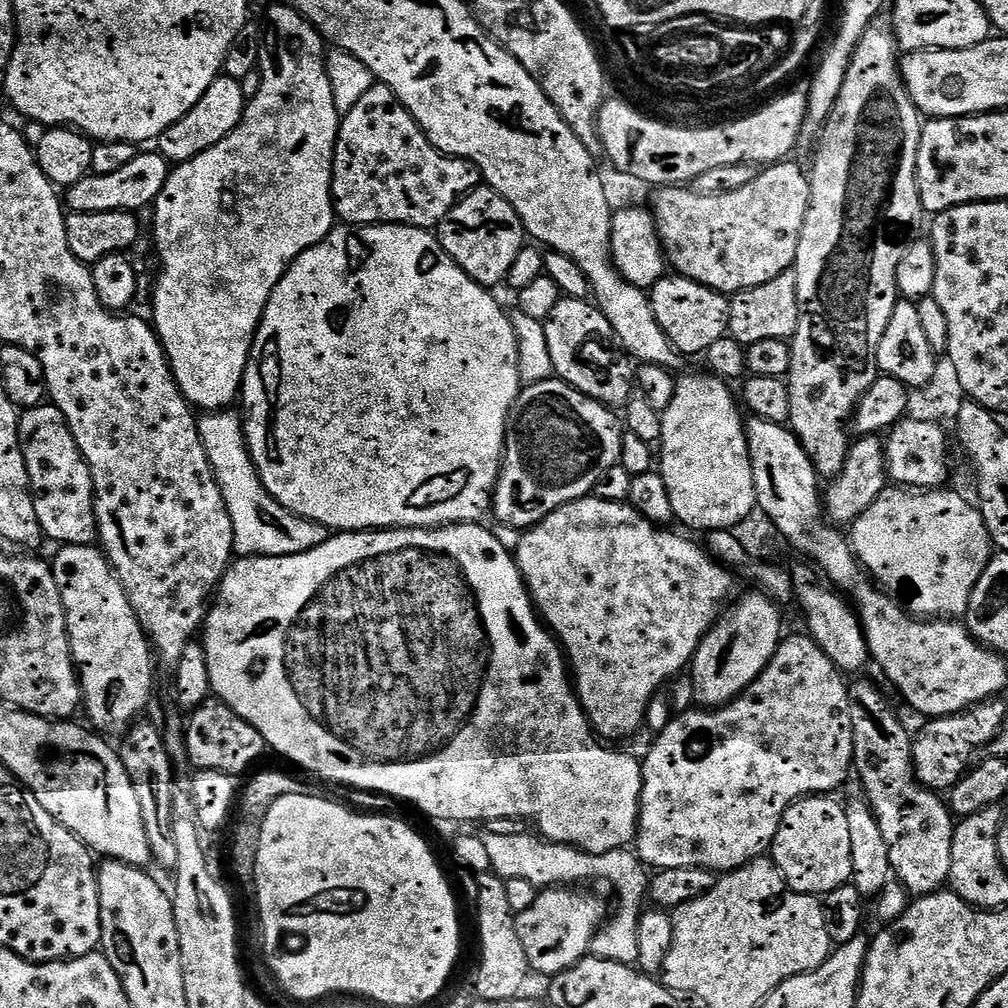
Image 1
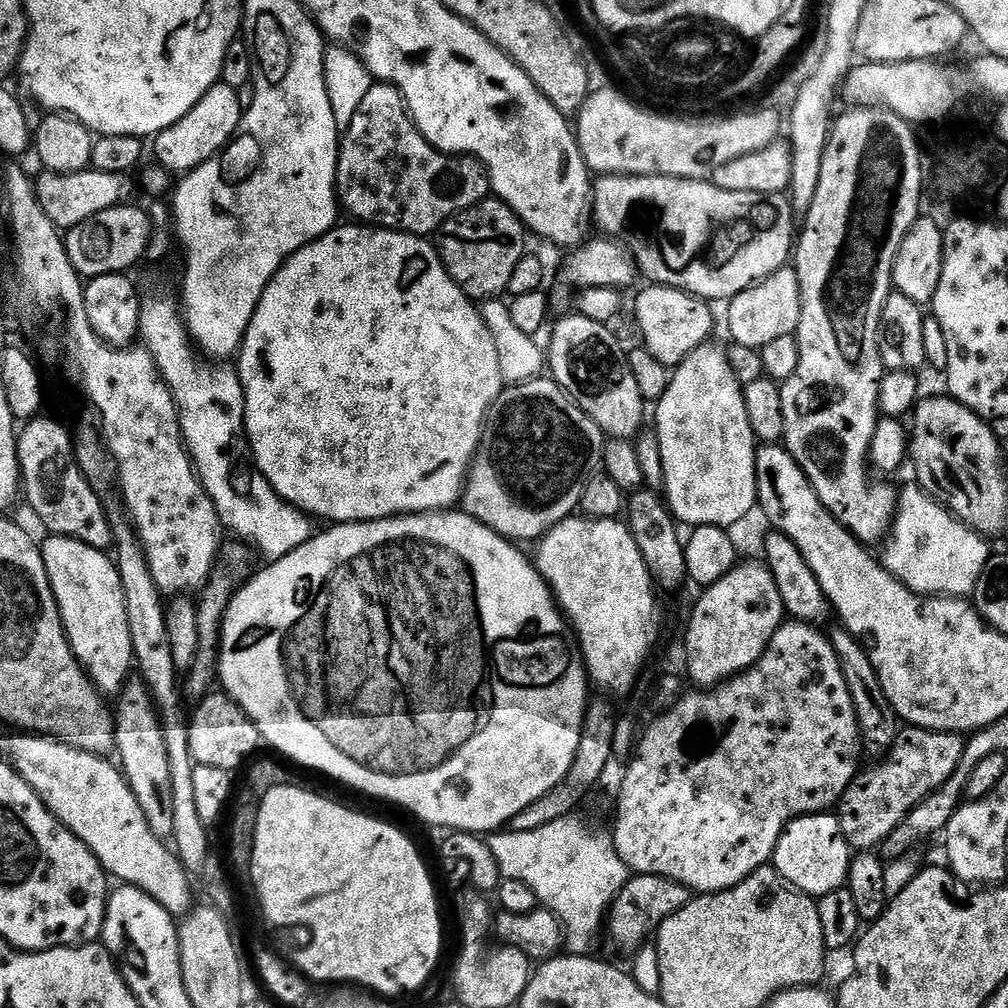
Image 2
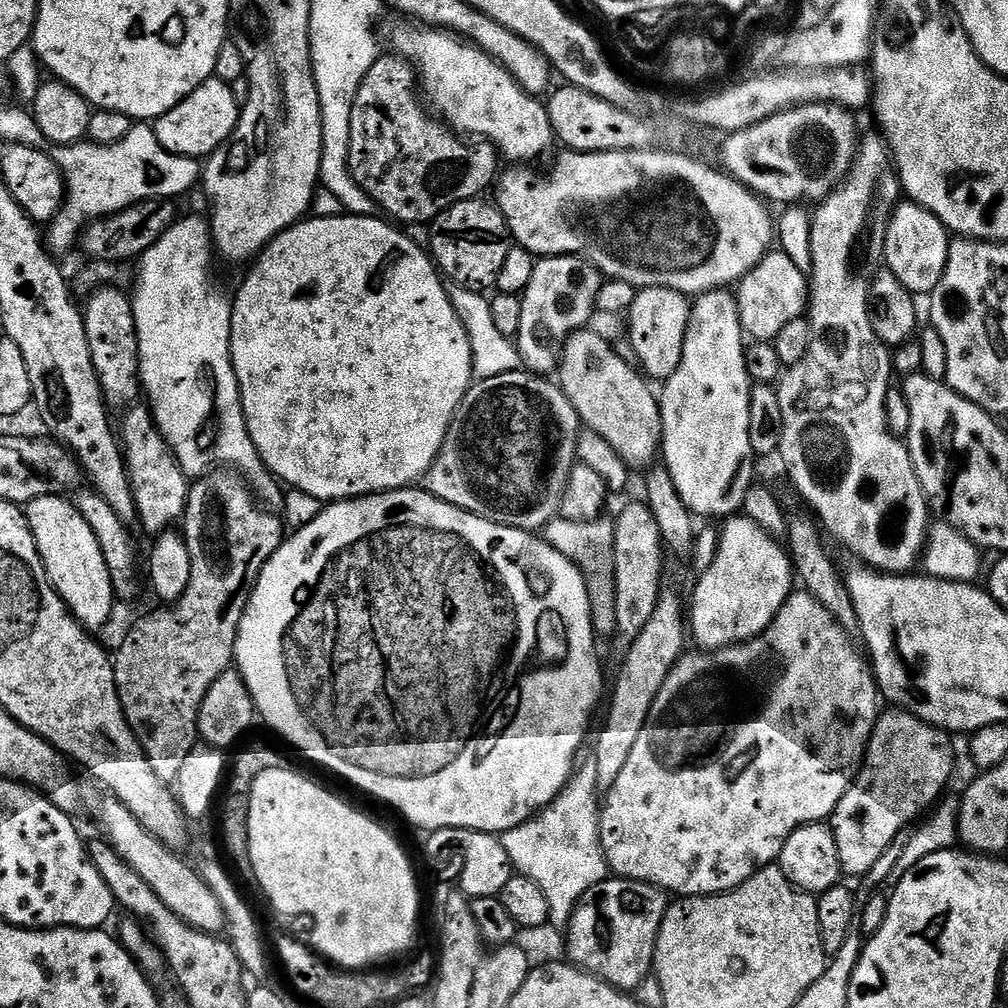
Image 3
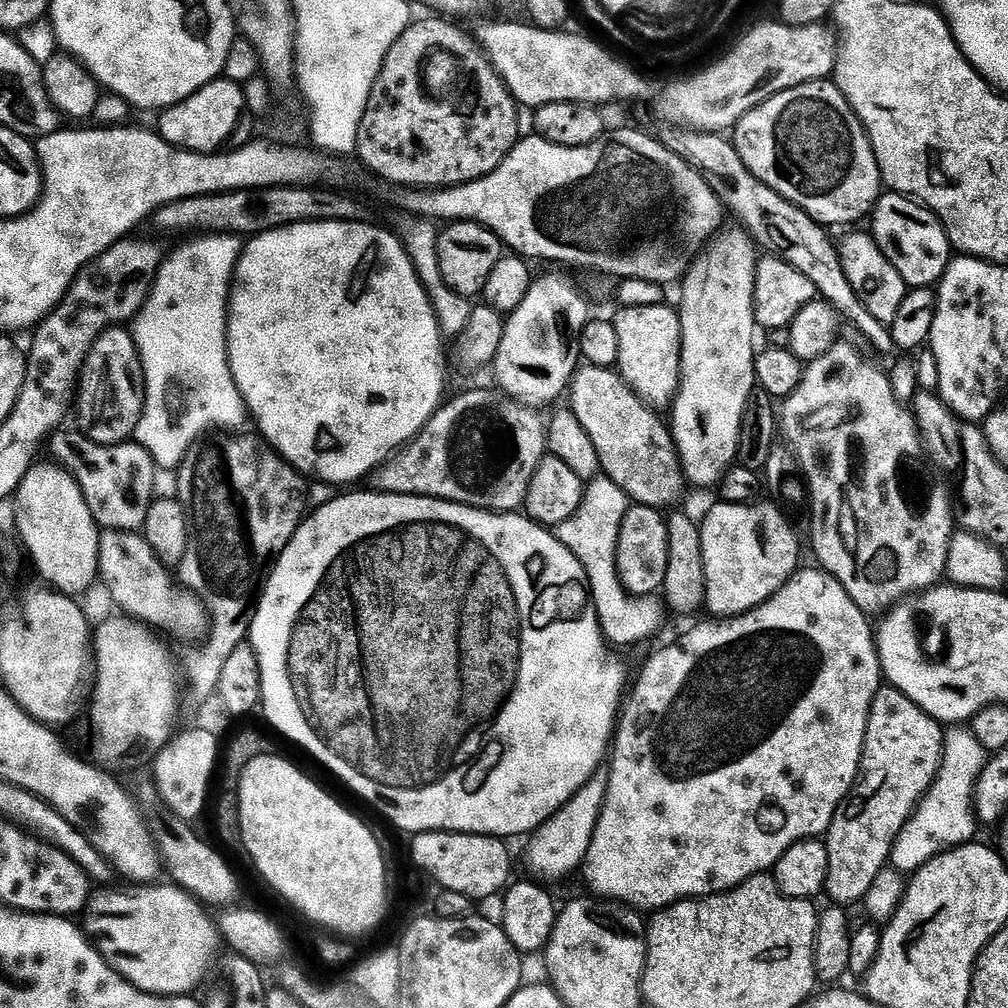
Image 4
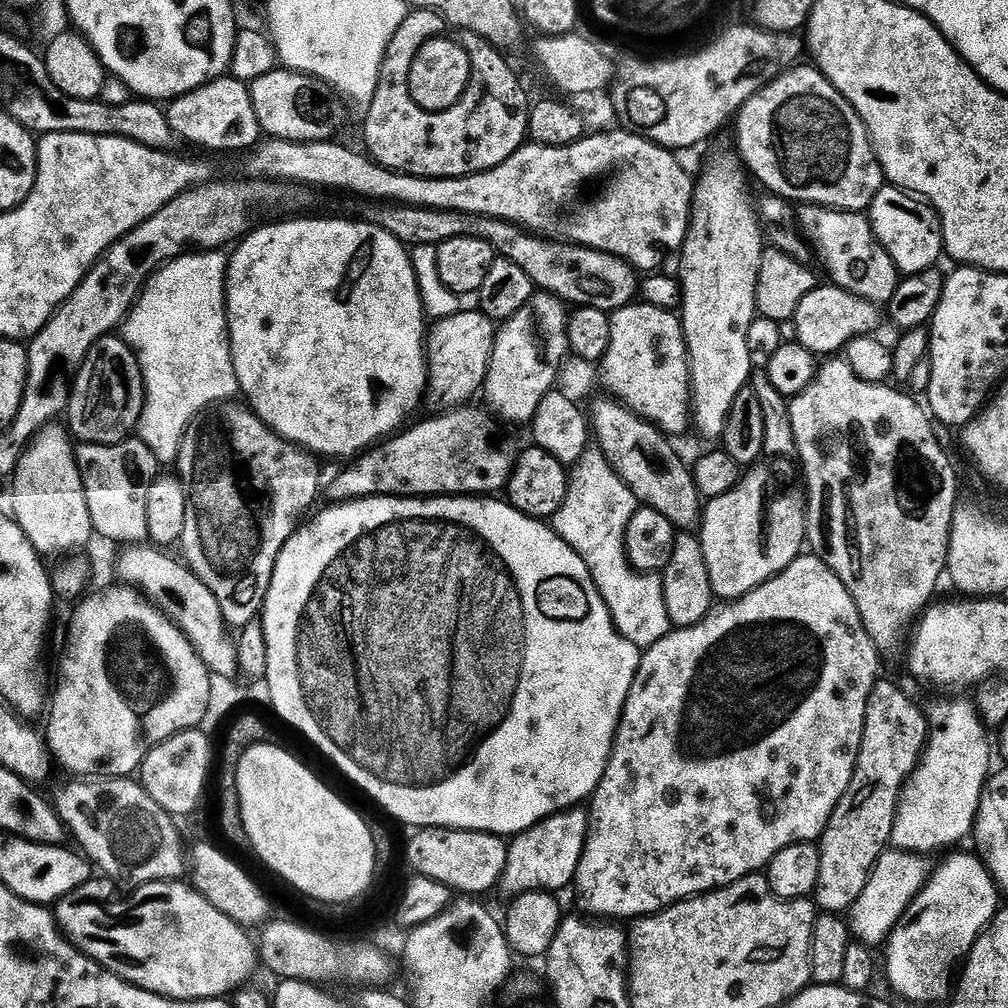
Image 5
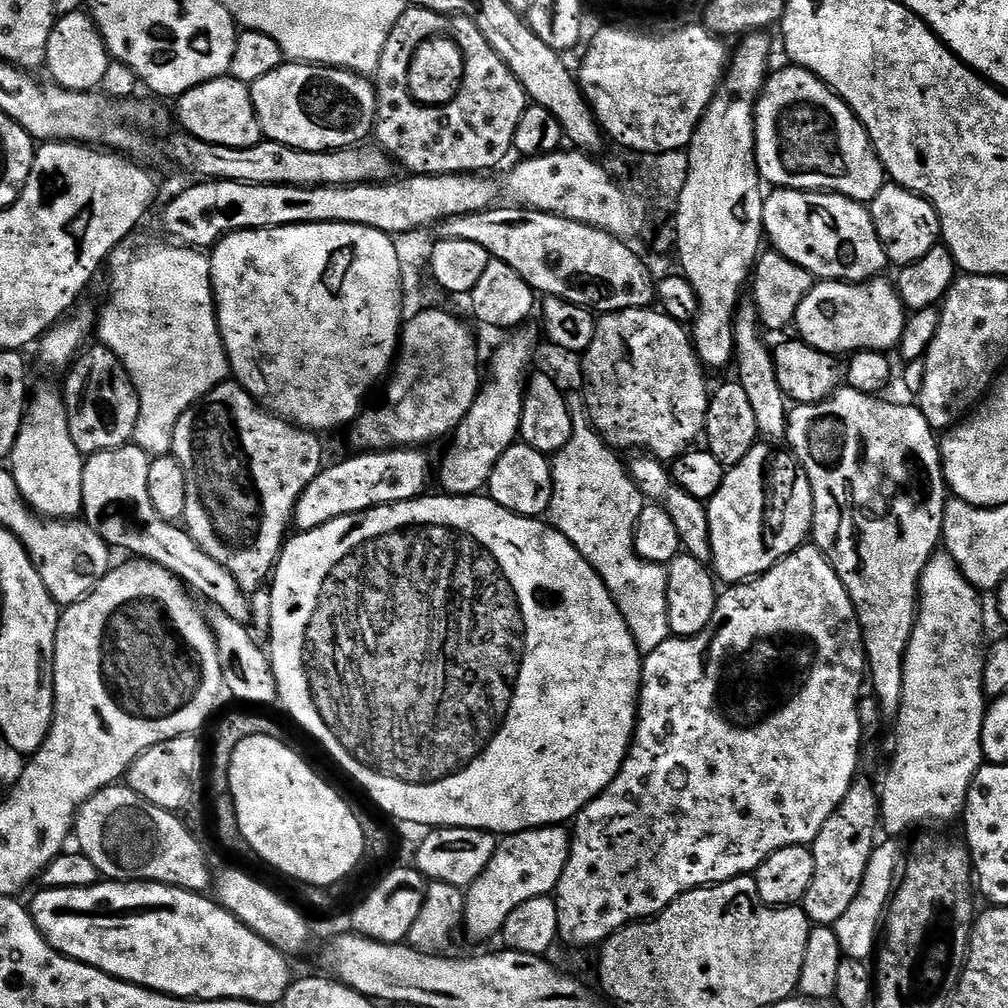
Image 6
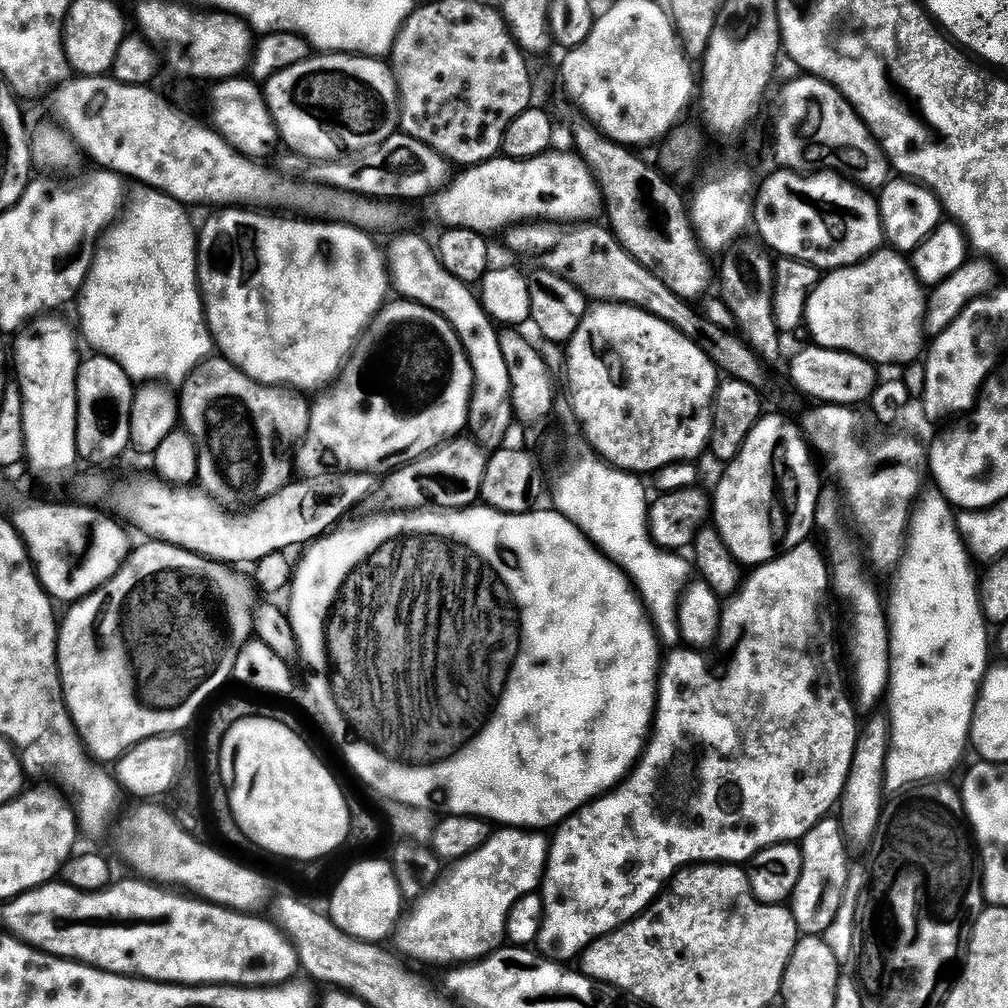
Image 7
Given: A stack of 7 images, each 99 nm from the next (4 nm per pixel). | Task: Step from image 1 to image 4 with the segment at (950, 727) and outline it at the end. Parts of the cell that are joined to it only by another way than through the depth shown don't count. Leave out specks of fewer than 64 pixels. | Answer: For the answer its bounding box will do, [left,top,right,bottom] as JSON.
[824,686,945,906]

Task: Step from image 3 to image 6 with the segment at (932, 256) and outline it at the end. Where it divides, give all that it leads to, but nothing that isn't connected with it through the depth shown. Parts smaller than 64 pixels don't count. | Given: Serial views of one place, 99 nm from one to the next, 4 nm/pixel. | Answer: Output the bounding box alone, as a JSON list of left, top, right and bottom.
[870,183,941,266]

